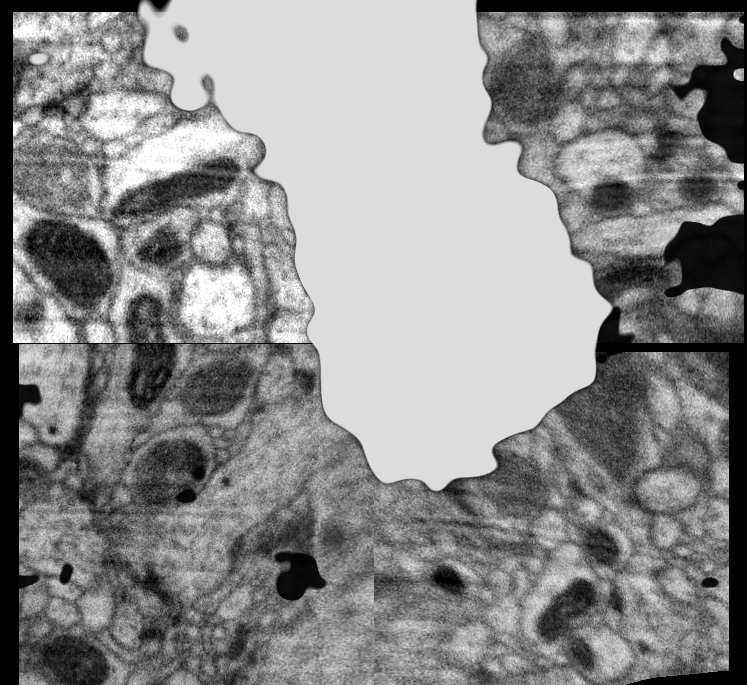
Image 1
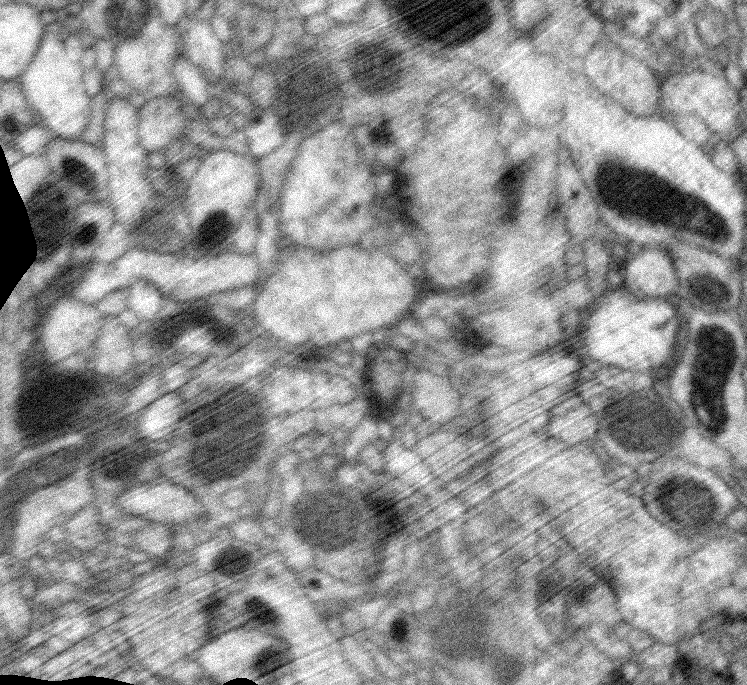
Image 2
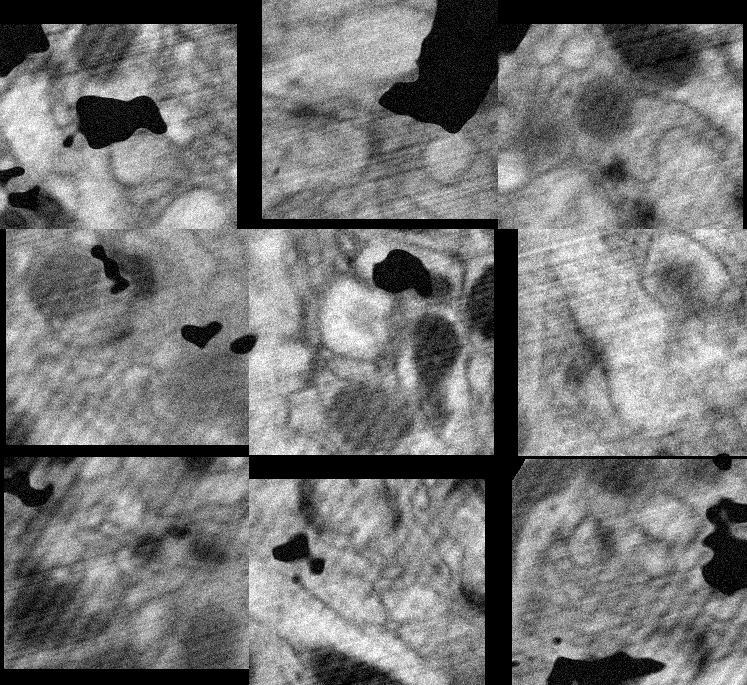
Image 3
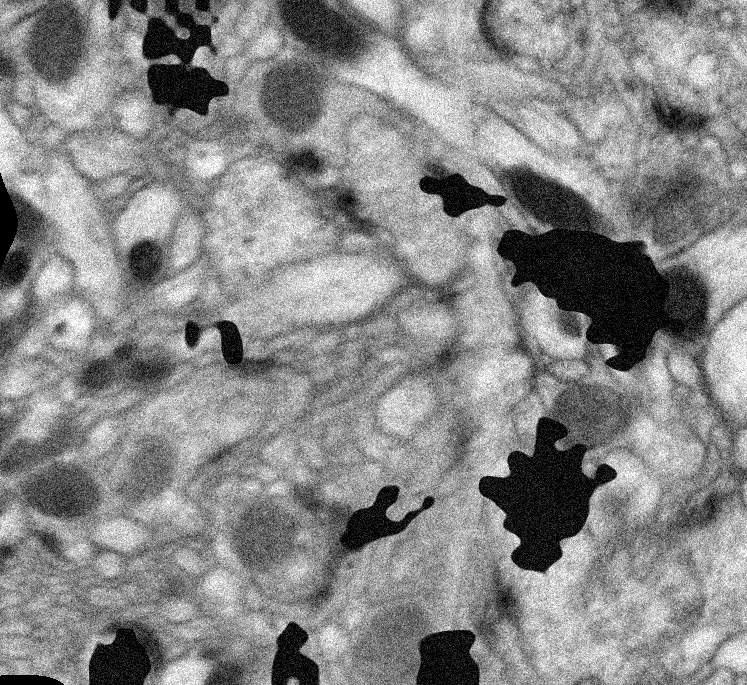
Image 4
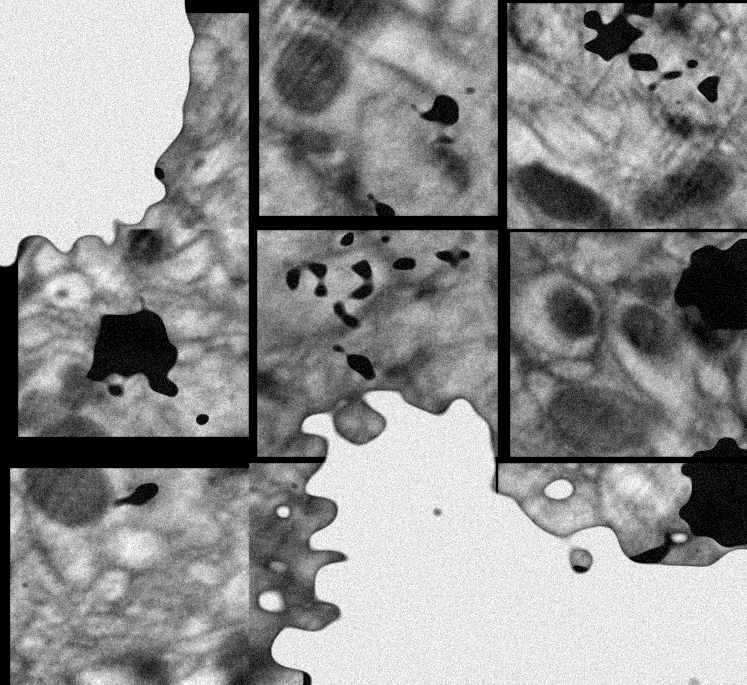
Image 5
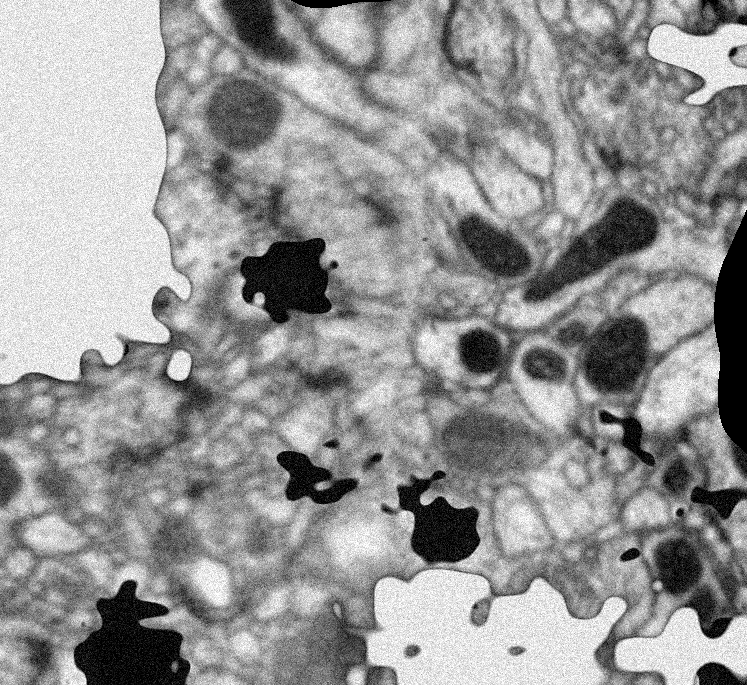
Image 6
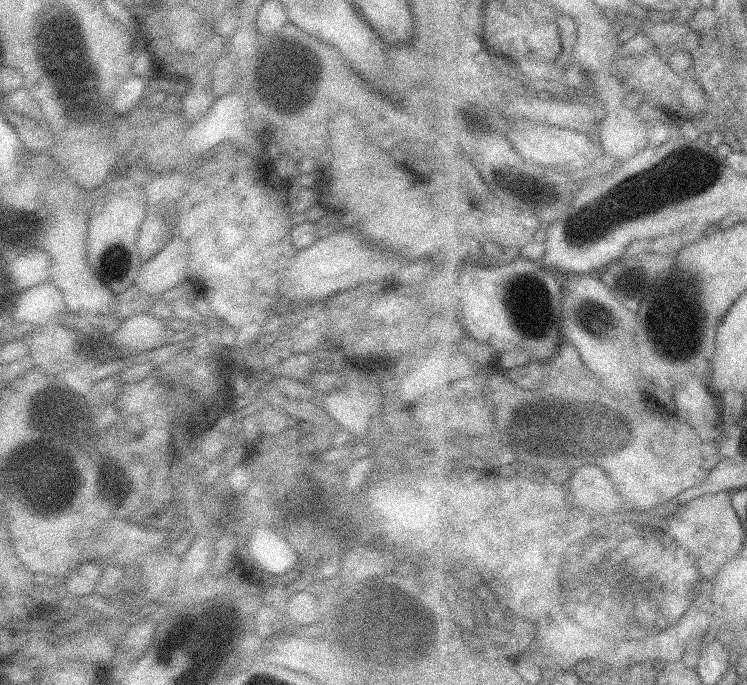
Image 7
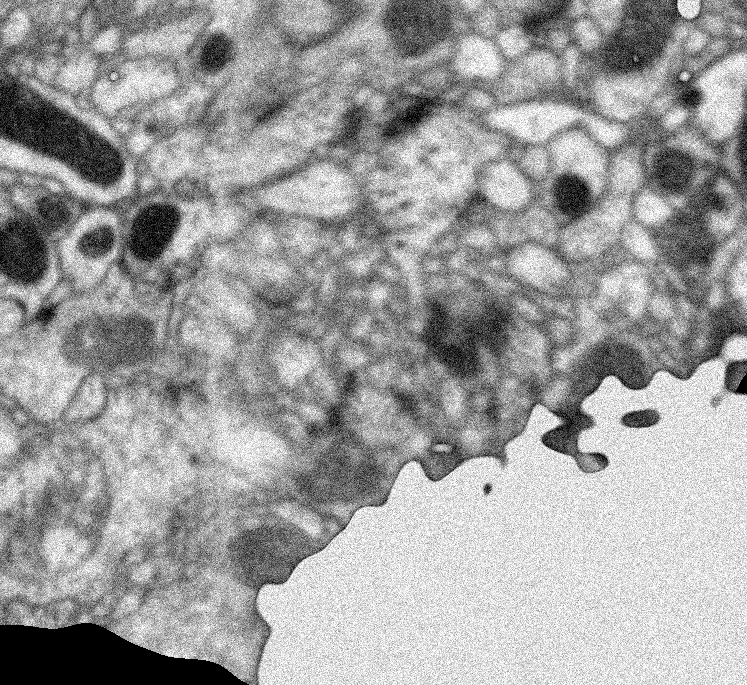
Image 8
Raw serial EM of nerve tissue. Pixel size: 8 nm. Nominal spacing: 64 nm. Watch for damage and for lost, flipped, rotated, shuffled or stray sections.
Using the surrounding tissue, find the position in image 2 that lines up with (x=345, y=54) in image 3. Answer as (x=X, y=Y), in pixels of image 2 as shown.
(x=337, y=298)

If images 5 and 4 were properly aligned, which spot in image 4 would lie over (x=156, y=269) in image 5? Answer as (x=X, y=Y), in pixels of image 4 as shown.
(x=155, y=292)

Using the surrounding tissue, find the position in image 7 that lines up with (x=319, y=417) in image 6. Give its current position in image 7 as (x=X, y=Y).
(x=366, y=396)

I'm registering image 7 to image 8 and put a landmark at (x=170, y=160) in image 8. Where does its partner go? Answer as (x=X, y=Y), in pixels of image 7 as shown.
(x=513, y=224)

